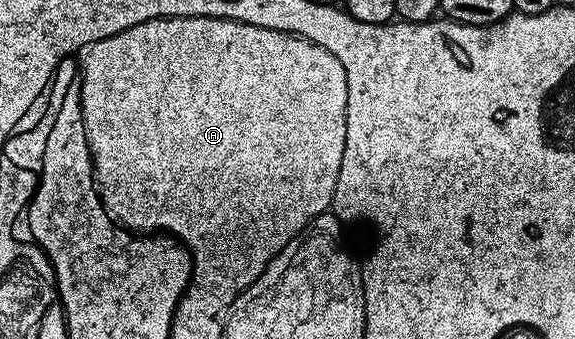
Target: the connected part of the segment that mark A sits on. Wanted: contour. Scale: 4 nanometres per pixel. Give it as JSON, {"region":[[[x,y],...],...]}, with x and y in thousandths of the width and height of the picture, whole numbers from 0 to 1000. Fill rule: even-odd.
{"region":[[[275,53],[273,59],[252,59],[252,71],[231,71],[231,83],[217,83],[217,94],[203,94],[203,106],[193,106],[188,124],[172,121],[170,130],[162,127],[141,142],[136,183],[144,386],[151,404],[151,431],[158,442],[158,496],[165,519],[165,563],[172,584],[183,590],[190,649],[197,649],[200,664],[210,664],[231,684],[268,687],[280,708],[315,720],[327,746],[327,799],[332,808],[332,835],[325,841],[325,858],[308,897],[304,917],[310,926],[332,926],[332,938],[346,938],[346,926],[353,926],[353,903],[390,903],[395,917],[400,914],[402,900],[409,891],[409,876],[423,855],[433,853],[449,826],[454,802],[461,802],[461,791],[492,740],[503,720],[503,708],[510,708],[527,687],[555,631],[570,628],[576,584],[583,572],[586,507],[593,507],[593,460],[600,460],[600,378],[603,375],[600,201],[593,201],[593,177],[586,177],[586,165],[579,165],[579,153],[565,153],[565,142],[529,112],[518,112],[515,100],[475,94],[475,83],[447,83],[440,71],[419,71],[412,59],[398,59],[397,53]]]}

